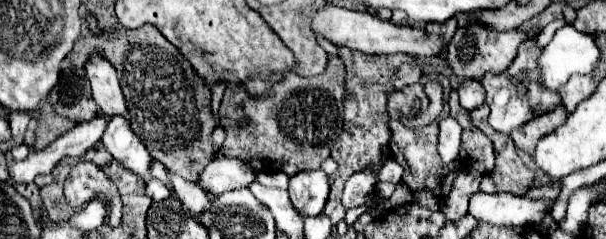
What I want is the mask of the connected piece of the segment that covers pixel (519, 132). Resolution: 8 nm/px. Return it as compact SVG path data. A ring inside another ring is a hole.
M559 106L559 108L555 108L551 114L545 114L545 116L541 116L541 118L535 118L535 120L527 122L525 126L517 128L517 130L511 134L511 138L513 138L513 142L515 142L515 146L517 146L519 150L523 150L525 154L533 156L537 142L539 142L543 136L547 136L547 134L551 134L553 130L557 130L561 124L565 124L565 120L567 120L567 112L565 112L565 108Z

